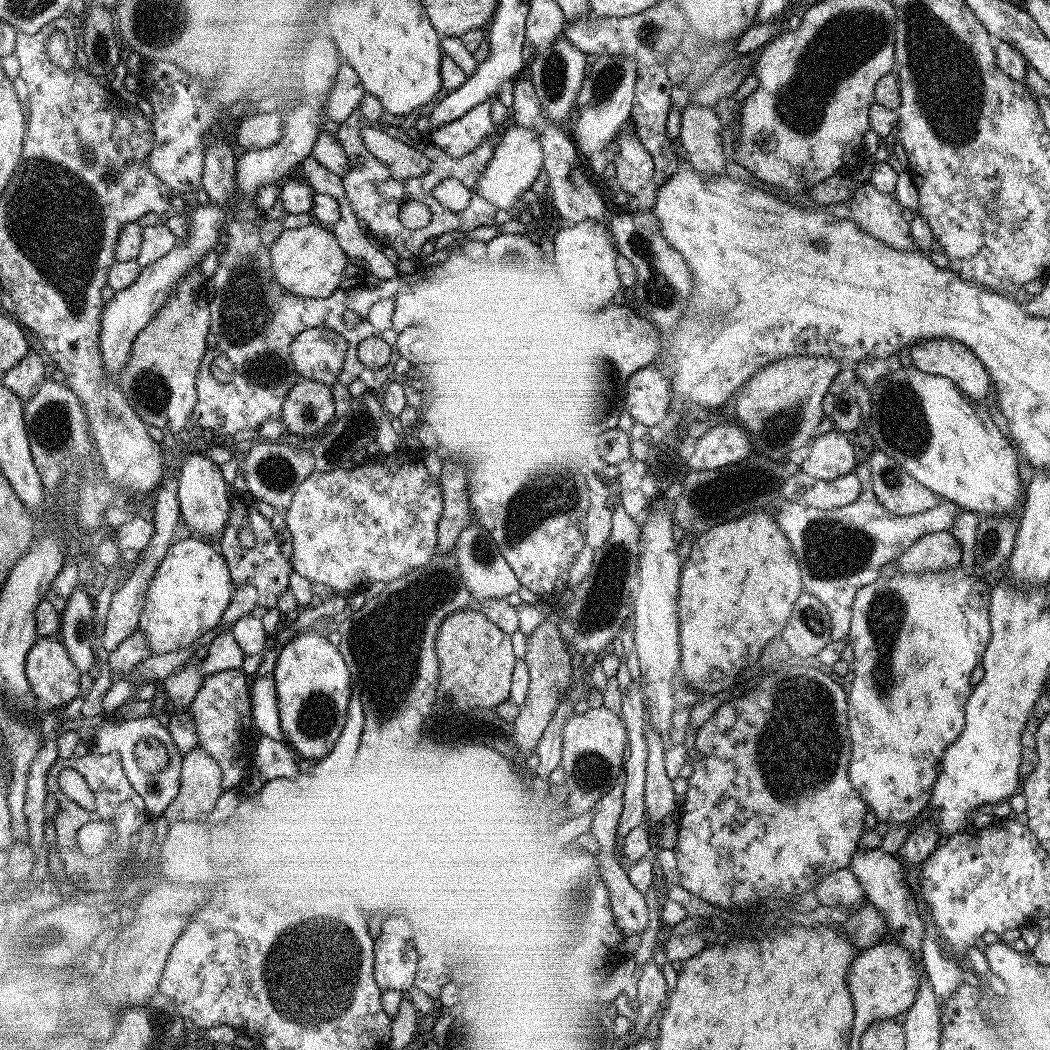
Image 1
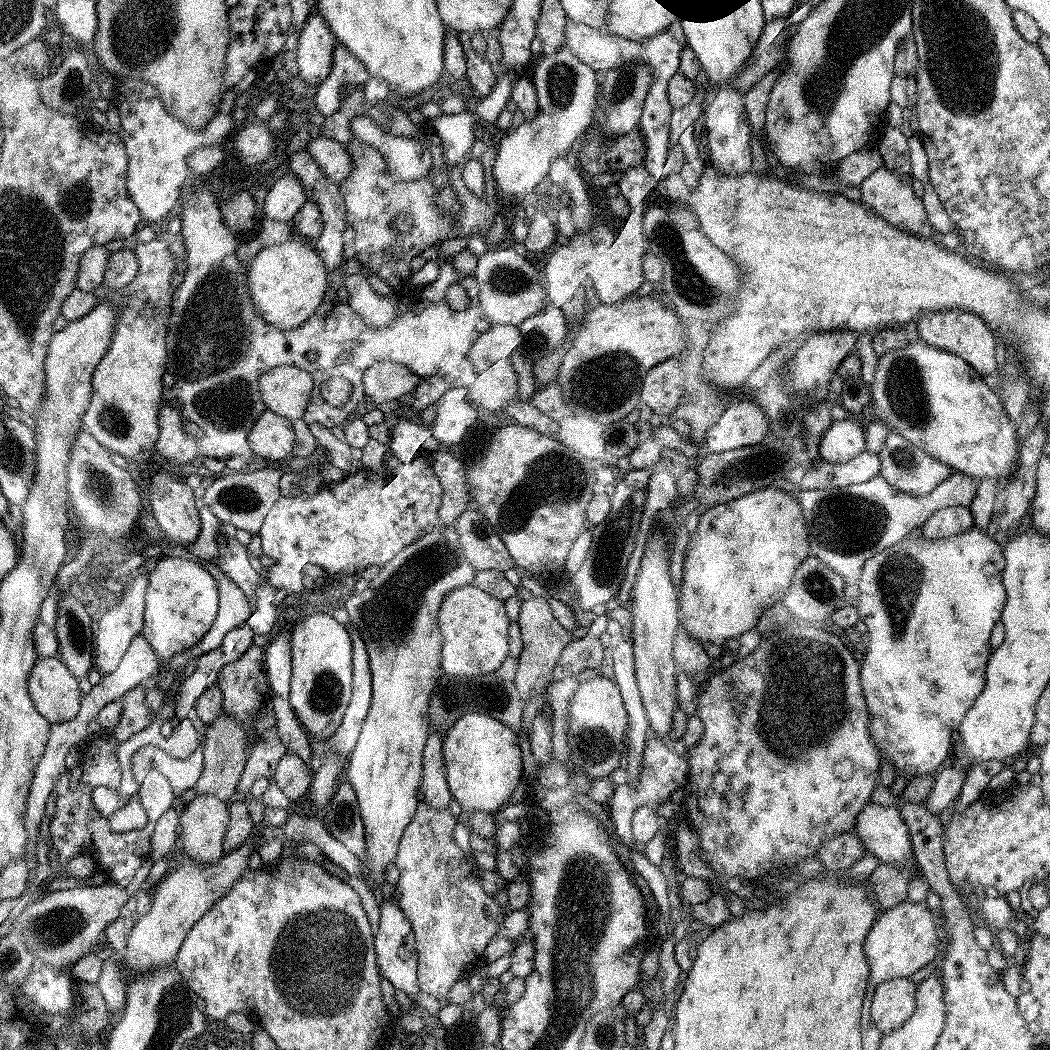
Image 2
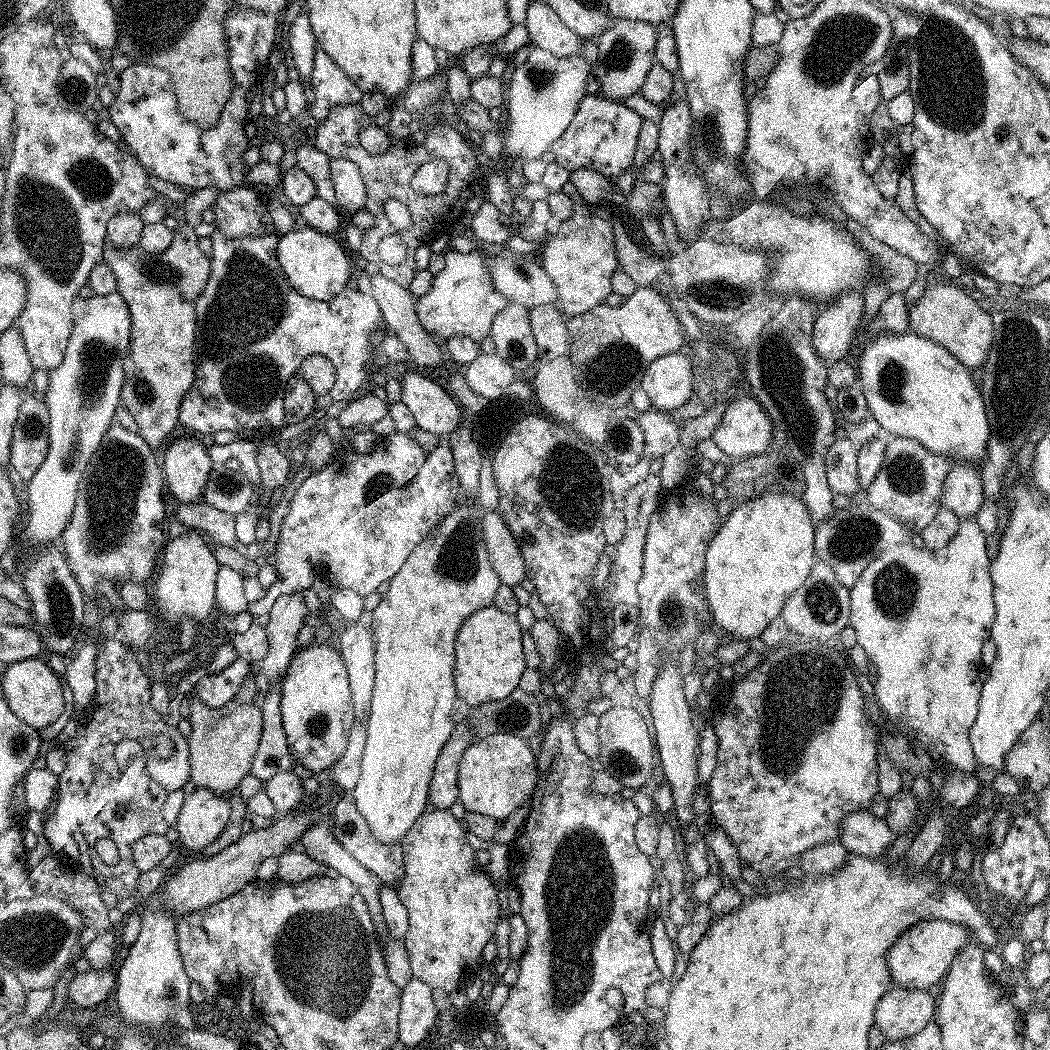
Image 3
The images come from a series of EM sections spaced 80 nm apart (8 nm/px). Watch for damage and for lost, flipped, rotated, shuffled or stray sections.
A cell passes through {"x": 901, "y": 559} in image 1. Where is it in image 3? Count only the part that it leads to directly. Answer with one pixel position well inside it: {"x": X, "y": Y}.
{"x": 946, "y": 526}

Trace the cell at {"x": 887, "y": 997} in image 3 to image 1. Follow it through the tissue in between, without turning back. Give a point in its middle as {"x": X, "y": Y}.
{"x": 883, "y": 1045}

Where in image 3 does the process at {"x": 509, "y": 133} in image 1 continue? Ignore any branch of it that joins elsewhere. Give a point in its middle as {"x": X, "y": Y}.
{"x": 545, "y": 91}

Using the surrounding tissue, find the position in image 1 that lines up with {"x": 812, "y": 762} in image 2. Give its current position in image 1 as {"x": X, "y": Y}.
{"x": 803, "y": 796}

